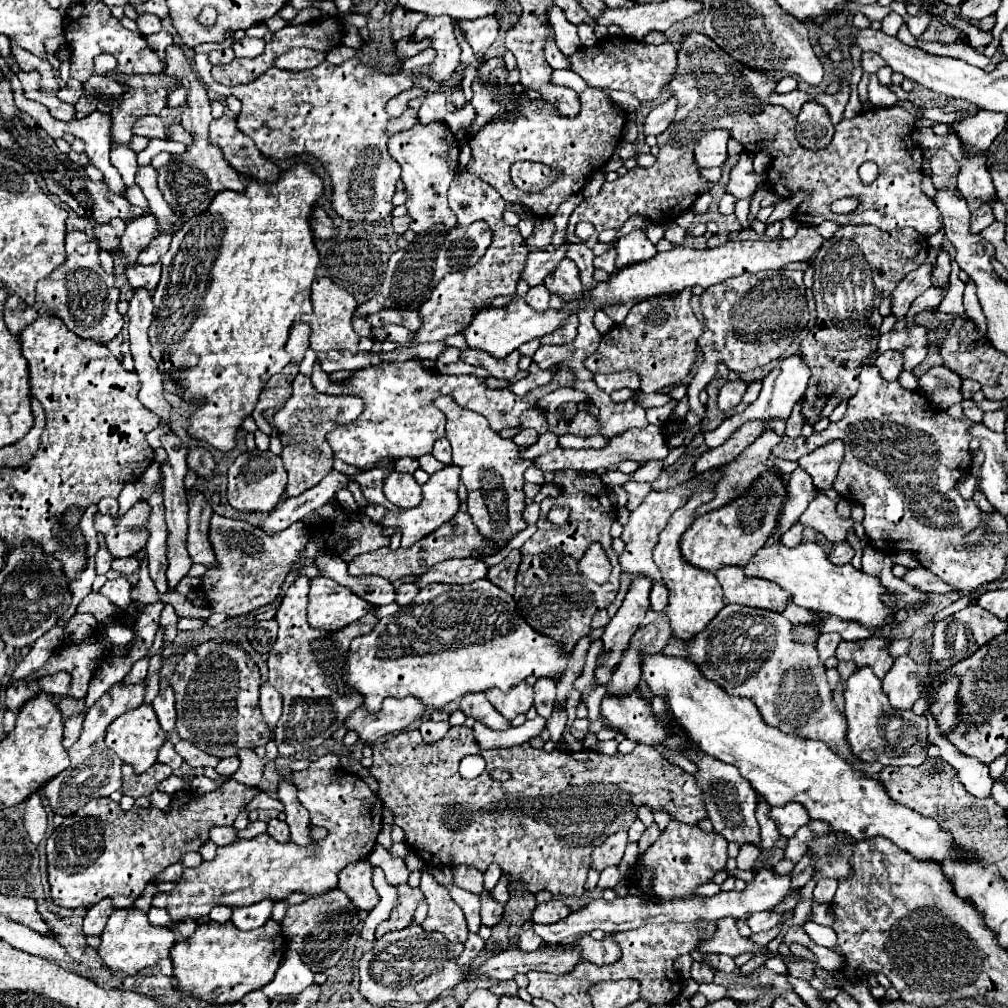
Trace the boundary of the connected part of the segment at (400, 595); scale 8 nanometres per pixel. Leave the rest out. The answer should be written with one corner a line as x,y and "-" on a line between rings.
397,584
397,590
395,590
395,602
399,606
407,606
419,592
419,586
417,584

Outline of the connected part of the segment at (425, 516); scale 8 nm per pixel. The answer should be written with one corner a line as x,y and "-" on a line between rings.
449,464
443,470
437,470
431,474
431,478
423,484
423,500
421,506
415,506
413,510
401,510
401,512
389,512
383,518
383,526
399,526
403,532
401,546
409,548
413,542
423,538
425,534
431,534
435,528
439,528
443,522
453,518
459,510
459,498
457,498
457,486
459,486
459,466

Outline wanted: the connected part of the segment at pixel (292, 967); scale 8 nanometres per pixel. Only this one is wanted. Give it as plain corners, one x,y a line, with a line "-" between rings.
287,950
275,978
263,988
263,992
269,1000
273,1000
281,994
299,994
311,984
313,984
313,972
309,970
309,966
301,962
297,950

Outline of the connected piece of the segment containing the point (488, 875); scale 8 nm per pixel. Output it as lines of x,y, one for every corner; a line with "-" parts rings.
491,864
487,870
485,870
485,888
493,890
493,886
499,882
499,876
501,876
501,868
497,864

